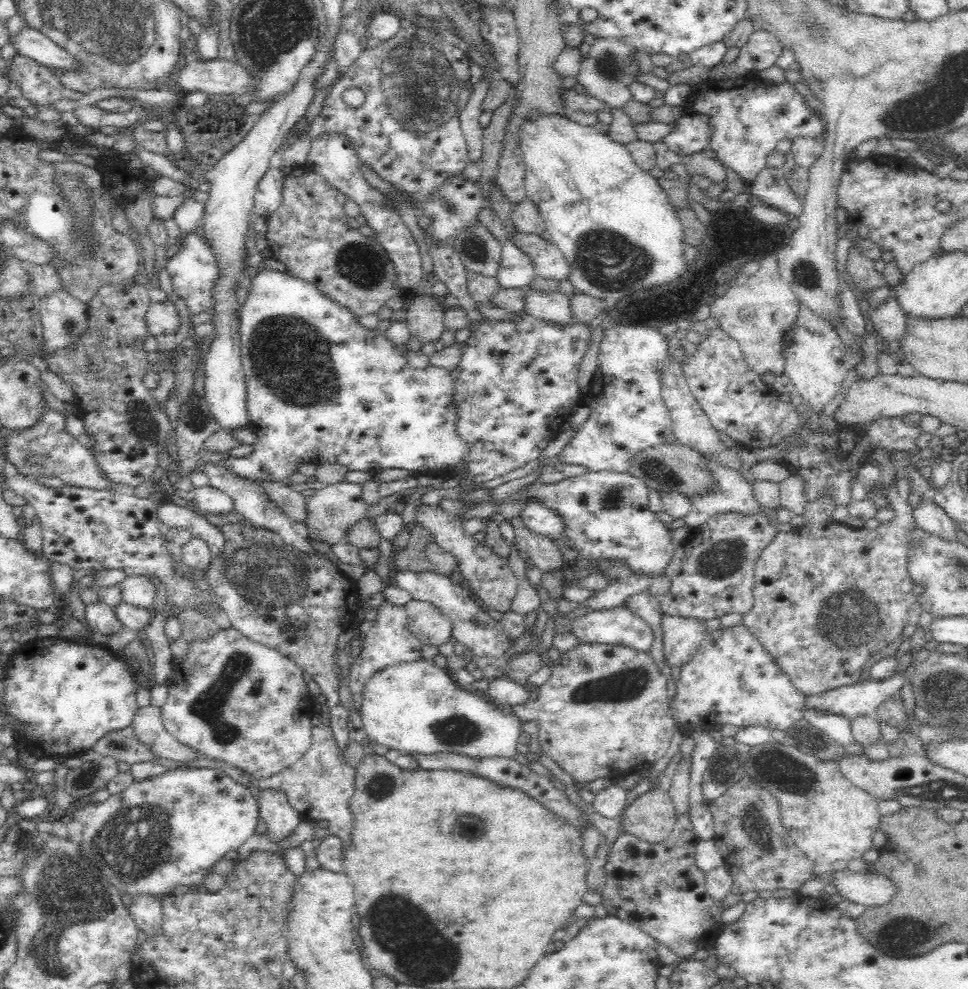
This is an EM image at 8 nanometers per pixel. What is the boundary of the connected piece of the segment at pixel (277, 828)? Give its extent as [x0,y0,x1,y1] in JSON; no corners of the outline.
[255,789,304,839]

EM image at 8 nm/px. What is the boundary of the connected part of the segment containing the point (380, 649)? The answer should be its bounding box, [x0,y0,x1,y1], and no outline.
[349,602,422,713]

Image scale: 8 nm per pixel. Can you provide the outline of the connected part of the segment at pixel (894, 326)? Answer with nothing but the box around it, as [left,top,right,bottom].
[866,296,905,343]

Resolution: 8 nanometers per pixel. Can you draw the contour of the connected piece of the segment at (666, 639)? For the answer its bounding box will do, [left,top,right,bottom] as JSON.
[661,614,707,668]

